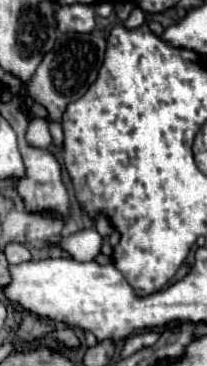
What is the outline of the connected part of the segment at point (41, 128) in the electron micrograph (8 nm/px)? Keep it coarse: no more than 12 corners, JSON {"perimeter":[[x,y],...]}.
{"perimeter":[[32,116],[26,140],[36,148],[48,148],[52,136],[48,122]]}

